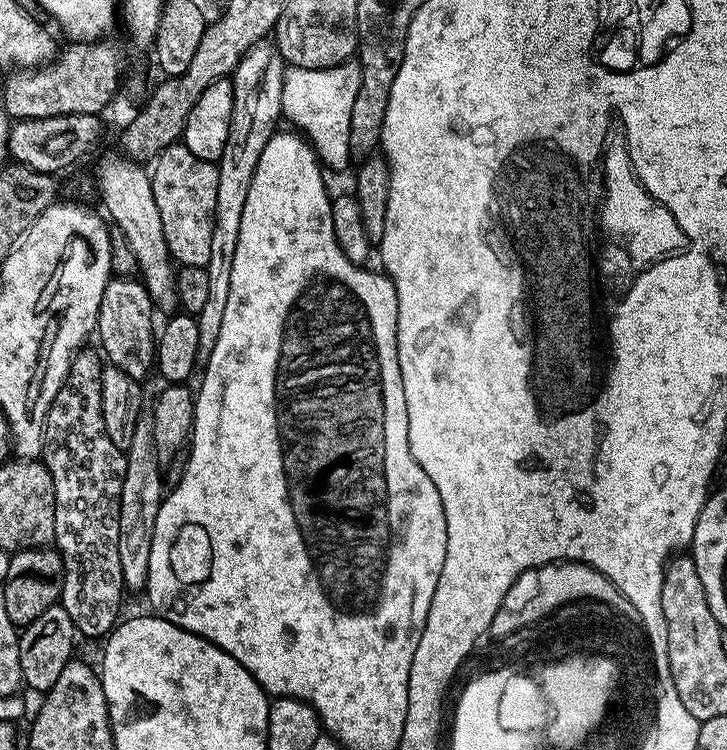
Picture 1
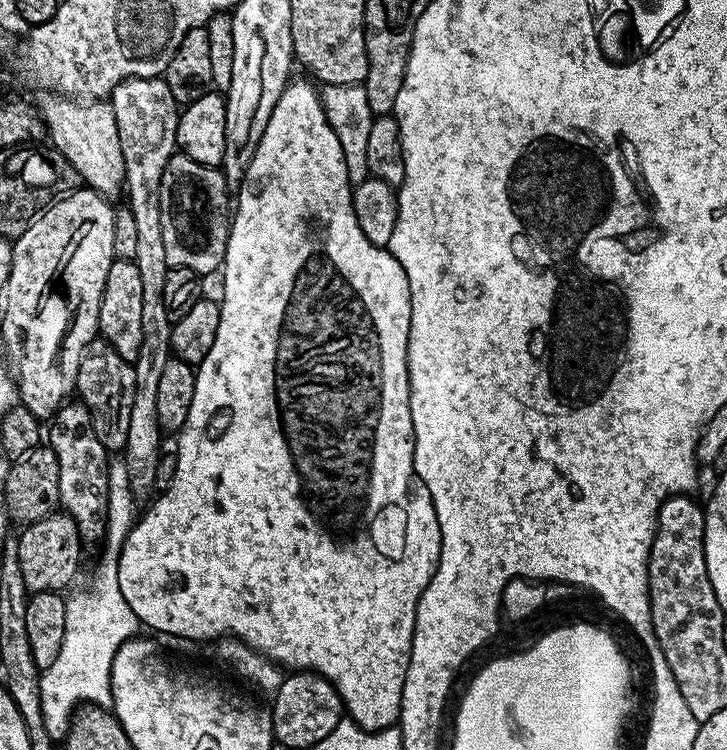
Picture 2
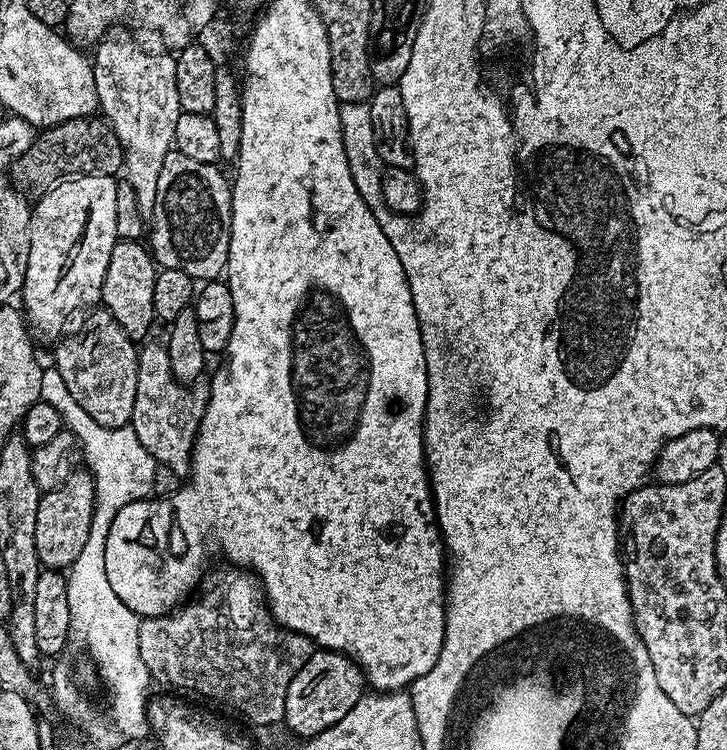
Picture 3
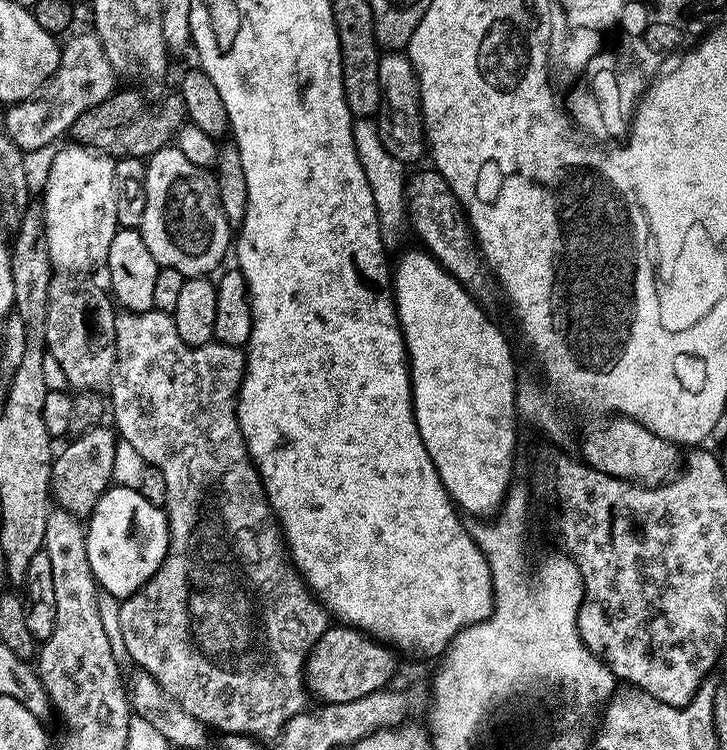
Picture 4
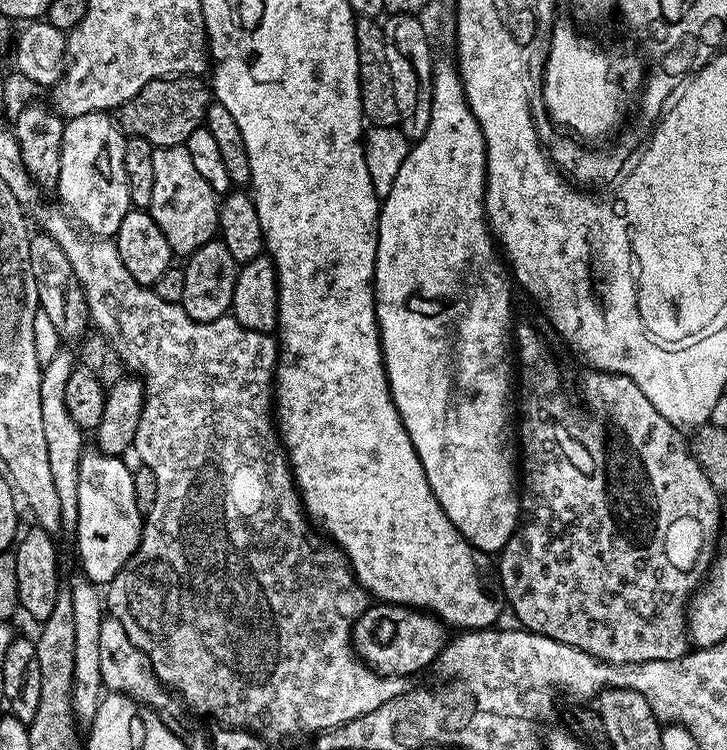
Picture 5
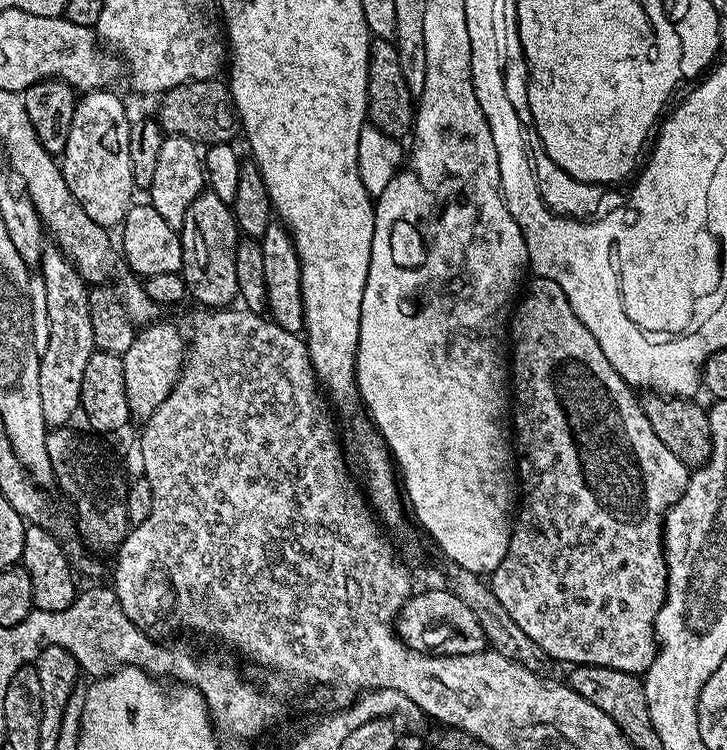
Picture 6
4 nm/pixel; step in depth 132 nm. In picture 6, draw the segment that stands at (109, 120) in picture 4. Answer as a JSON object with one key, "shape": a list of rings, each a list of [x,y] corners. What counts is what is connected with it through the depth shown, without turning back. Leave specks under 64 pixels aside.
{"shape":[[[223,79],[187,80],[174,86],[159,97],[160,105],[154,112],[154,118],[160,128],[169,136],[185,136],[198,146],[209,144],[227,144],[235,141],[241,131],[240,115],[236,113],[236,104],[232,100],[232,89]]]}

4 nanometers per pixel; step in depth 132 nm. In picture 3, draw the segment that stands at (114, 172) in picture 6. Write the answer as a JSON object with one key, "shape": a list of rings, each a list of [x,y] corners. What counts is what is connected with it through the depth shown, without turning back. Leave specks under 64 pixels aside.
{"shape":[[[74,176],[60,181],[35,201],[22,312],[27,323],[44,336],[54,335],[71,312],[87,309],[100,300],[110,250],[114,250],[118,239],[114,226],[116,185],[110,176]]]}

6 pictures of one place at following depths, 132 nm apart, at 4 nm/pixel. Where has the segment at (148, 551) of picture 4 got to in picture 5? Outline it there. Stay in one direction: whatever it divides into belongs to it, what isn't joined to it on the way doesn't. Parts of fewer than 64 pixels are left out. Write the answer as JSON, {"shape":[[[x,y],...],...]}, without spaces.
{"shape":[[[99,450],[85,451],[78,470],[78,522],[74,533],[83,575],[97,586],[111,584],[138,550],[144,522],[135,504],[133,472],[123,465],[121,457],[106,456]]]}

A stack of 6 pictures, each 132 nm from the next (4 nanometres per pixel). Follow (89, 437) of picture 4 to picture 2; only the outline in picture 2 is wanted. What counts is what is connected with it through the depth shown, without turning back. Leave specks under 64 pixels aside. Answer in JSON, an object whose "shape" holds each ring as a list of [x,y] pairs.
{"shape":[[[57,510],[21,532],[24,533],[18,536],[18,566],[22,566],[22,582],[26,582],[29,593],[63,593],[80,568],[82,541],[76,520],[67,512]]]}

